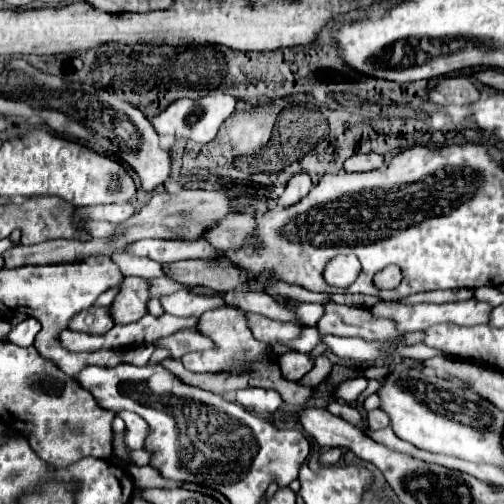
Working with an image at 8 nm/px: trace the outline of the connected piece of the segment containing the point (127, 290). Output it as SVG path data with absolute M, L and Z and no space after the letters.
M124 277L118 295L108 307L114 323L138 321L146 315L146 301L150 299L148 283L142 277Z

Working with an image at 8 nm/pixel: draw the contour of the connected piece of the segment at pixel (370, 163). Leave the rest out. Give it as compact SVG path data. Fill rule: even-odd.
M368 153L368 155L352 155L344 161L344 169L346 171L372 171L378 169L382 165L384 157L376 155L376 153Z

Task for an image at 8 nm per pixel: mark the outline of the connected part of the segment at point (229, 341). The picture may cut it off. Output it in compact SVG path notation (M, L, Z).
M218 307L218 309L206 311L200 317L200 321L198 321L198 329L216 343L216 349L184 355L182 357L182 363L184 363L184 367L188 371L210 373L210 371L226 371L226 369L232 369L232 367L242 369L246 361L266 361L270 357L270 347L266 343L260 343L260 341L254 339L252 331L248 329L246 315L240 309Z

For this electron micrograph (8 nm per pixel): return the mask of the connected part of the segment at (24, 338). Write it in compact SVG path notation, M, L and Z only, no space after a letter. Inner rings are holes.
M24 319L22 323L16 323L12 325L12 331L8 335L8 341L10 343L16 343L16 345L22 345L22 347L28 347L34 343L34 337L38 335L40 331L40 323L38 319Z

